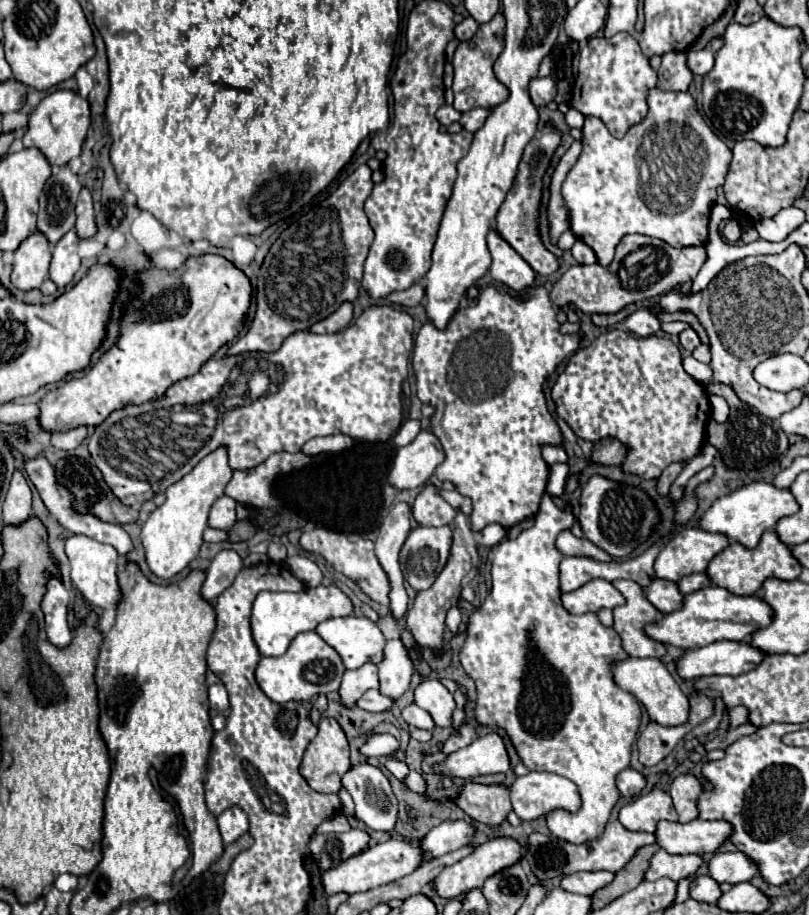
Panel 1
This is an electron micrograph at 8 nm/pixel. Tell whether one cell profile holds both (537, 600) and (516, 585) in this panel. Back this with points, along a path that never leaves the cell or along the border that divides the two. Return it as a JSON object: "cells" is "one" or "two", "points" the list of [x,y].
{"cells":"one","points":[[526,591]]}

